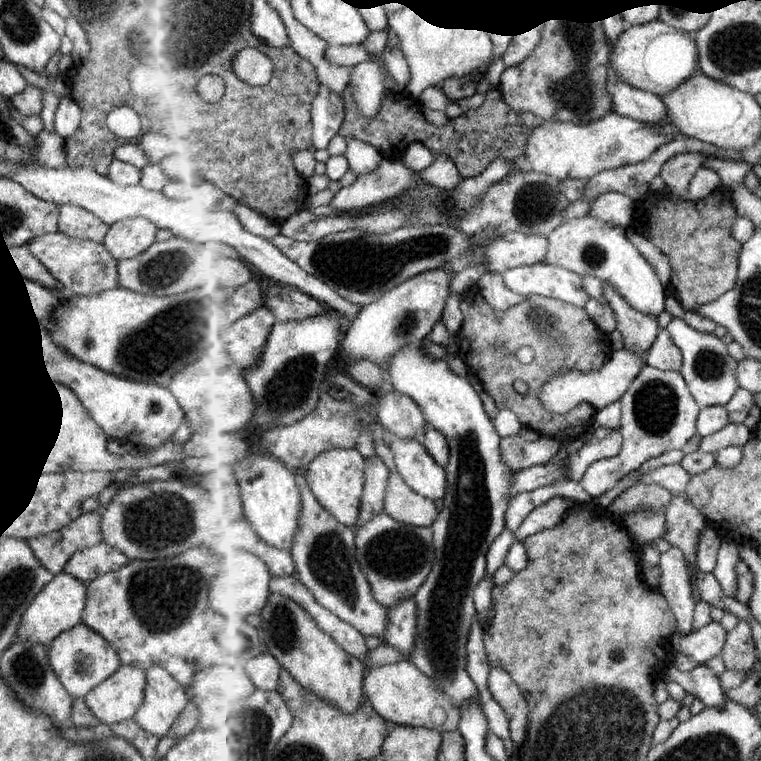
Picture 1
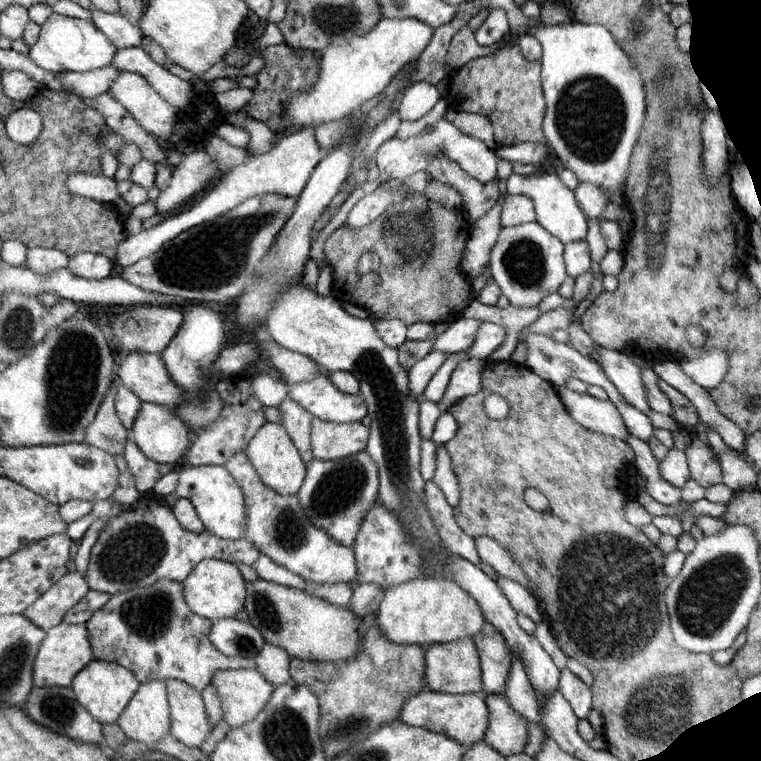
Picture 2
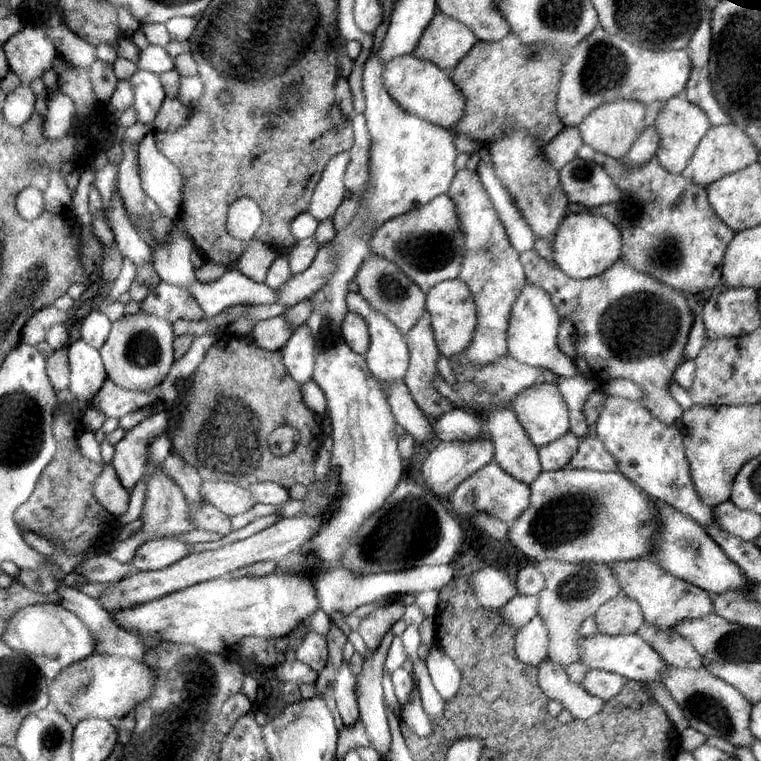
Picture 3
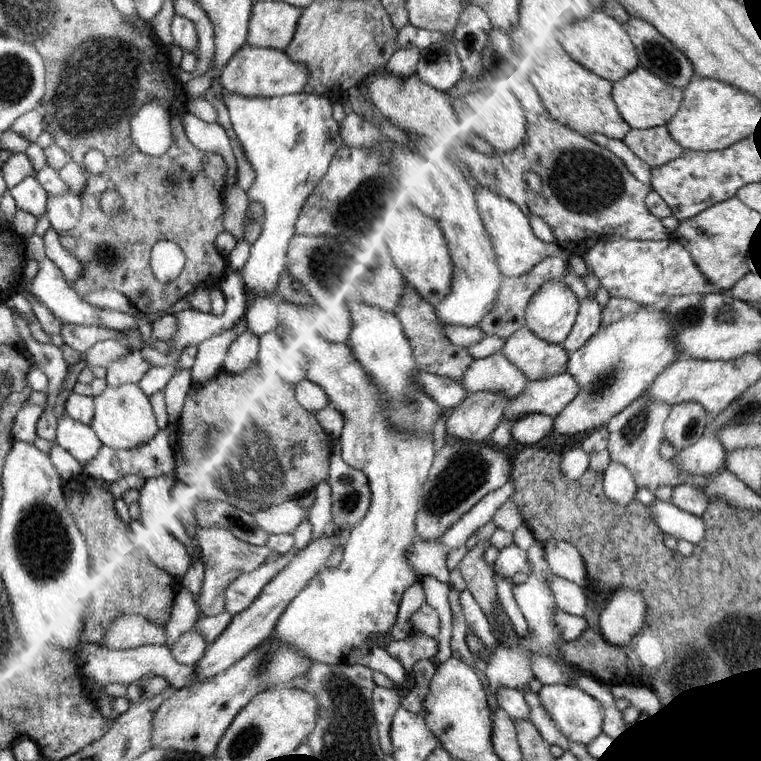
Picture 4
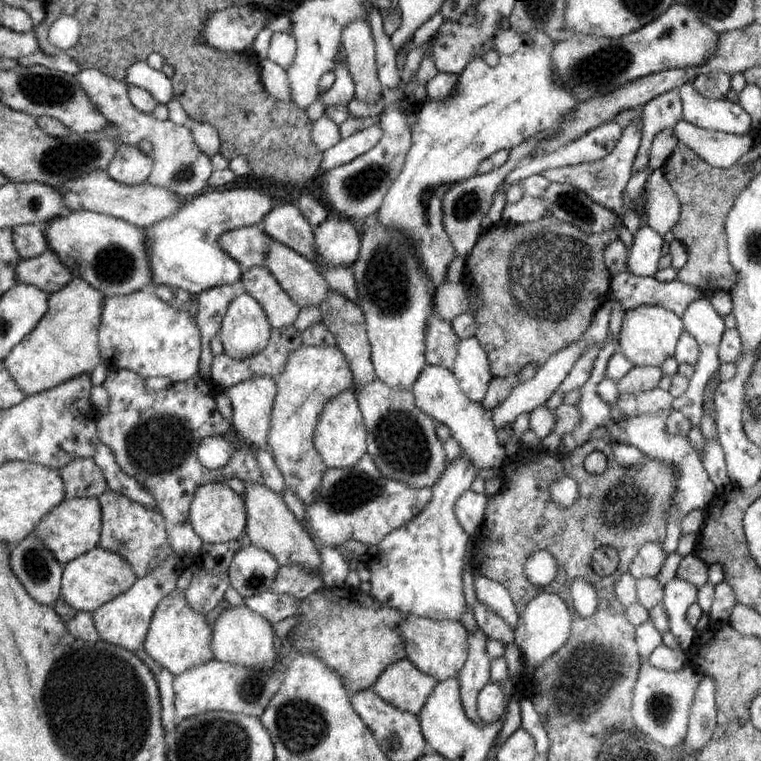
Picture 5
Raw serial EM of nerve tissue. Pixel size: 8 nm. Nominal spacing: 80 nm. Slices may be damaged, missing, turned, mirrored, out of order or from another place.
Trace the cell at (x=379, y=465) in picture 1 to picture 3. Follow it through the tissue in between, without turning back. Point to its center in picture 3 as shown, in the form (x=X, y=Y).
(x=423, y=354)

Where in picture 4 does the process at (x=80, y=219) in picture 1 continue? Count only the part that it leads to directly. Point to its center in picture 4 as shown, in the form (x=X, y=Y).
(x=738, y=436)

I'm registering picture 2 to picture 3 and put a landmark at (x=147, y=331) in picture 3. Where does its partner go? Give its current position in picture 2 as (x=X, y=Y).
(x=526, y=280)

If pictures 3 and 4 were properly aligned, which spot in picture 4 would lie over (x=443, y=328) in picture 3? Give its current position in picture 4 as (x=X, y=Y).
(x=423, y=277)

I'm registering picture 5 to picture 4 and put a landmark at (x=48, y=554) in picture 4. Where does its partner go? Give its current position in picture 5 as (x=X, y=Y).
(x=757, y=238)

